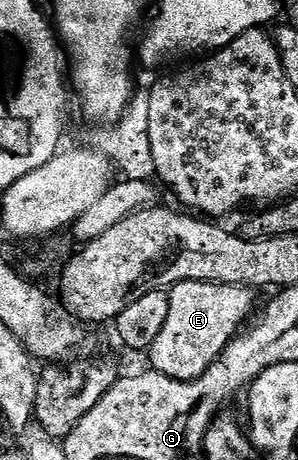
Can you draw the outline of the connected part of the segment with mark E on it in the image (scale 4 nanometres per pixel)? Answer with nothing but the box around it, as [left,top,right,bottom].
[150,282,253,382]

